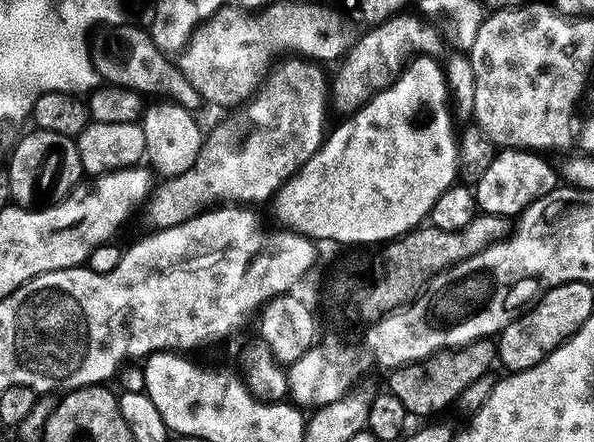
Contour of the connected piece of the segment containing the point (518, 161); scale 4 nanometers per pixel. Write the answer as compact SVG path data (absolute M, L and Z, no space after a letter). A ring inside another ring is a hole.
M534 149L499 150L490 168L484 172L484 177L480 177L480 181L473 188L474 196L478 198L479 212L518 217L528 205L559 186L559 172L542 155L545 154Z

